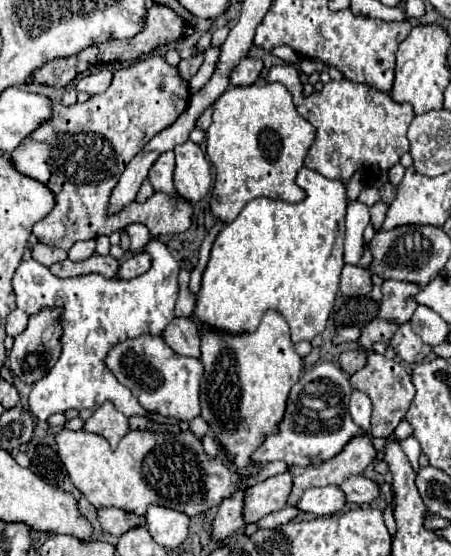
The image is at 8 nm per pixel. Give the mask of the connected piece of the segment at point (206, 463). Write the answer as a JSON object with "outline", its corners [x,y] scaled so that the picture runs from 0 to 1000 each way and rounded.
{"outline":[[[144,770],[122,791],[131,802],[131,824],[144,835],[157,867],[211,914],[255,910],[308,928],[322,924],[335,906],[370,910],[415,928],[455,924],[463,914],[486,910],[490,899],[508,896],[525,881],[639,847],[632,831],[610,829],[579,842],[565,856],[530,860],[508,845],[499,827],[468,827],[450,809],[446,791],[424,773],[392,781],[290,773],[255,809],[242,806],[242,795],[228,784],[184,773],[162,777]]]}

